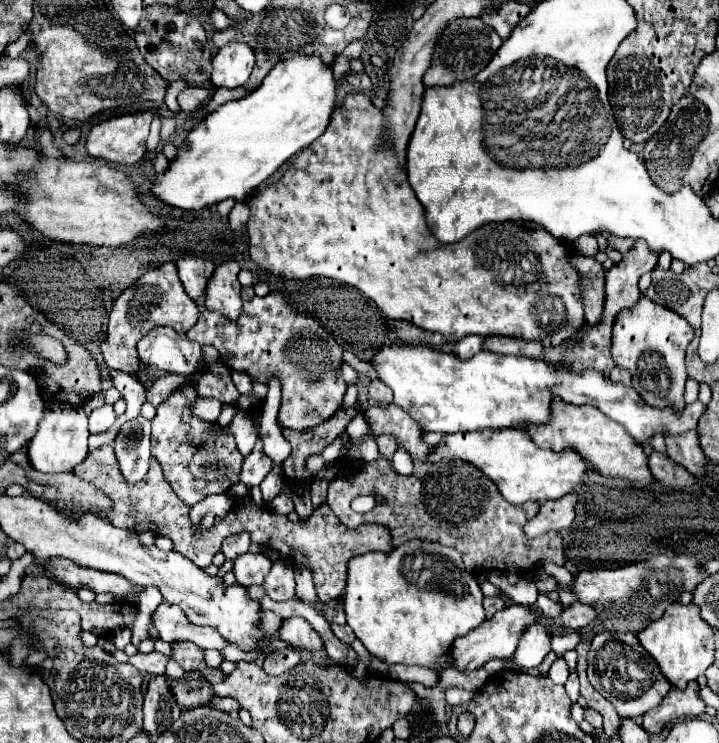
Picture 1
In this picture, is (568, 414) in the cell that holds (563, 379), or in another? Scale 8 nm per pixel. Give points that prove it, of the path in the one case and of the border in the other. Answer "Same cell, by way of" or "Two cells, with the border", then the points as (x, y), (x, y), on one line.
Two cells, with the border (531, 426), (536, 427), (549, 424), (552, 418), (552, 404), (557, 399), (563, 400), (566, 404), (576, 406), (593, 406), (600, 409), (608, 417)

